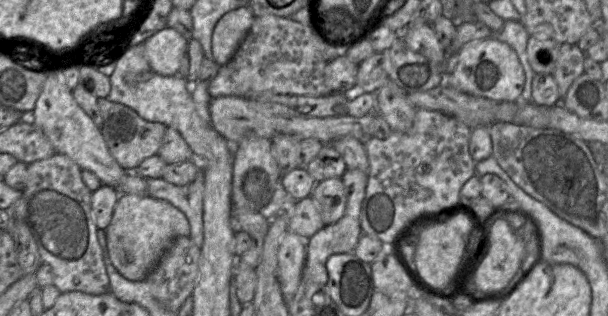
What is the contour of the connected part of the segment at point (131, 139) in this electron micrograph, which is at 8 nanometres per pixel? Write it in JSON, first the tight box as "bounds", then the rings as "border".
{"bounds":[98,98,167,171],"border":[[[98,98],[103,124],[101,134],[109,152],[125,171],[134,171],[146,158],[156,155],[162,145],[167,126],[143,119],[132,108],[107,98]]]}

